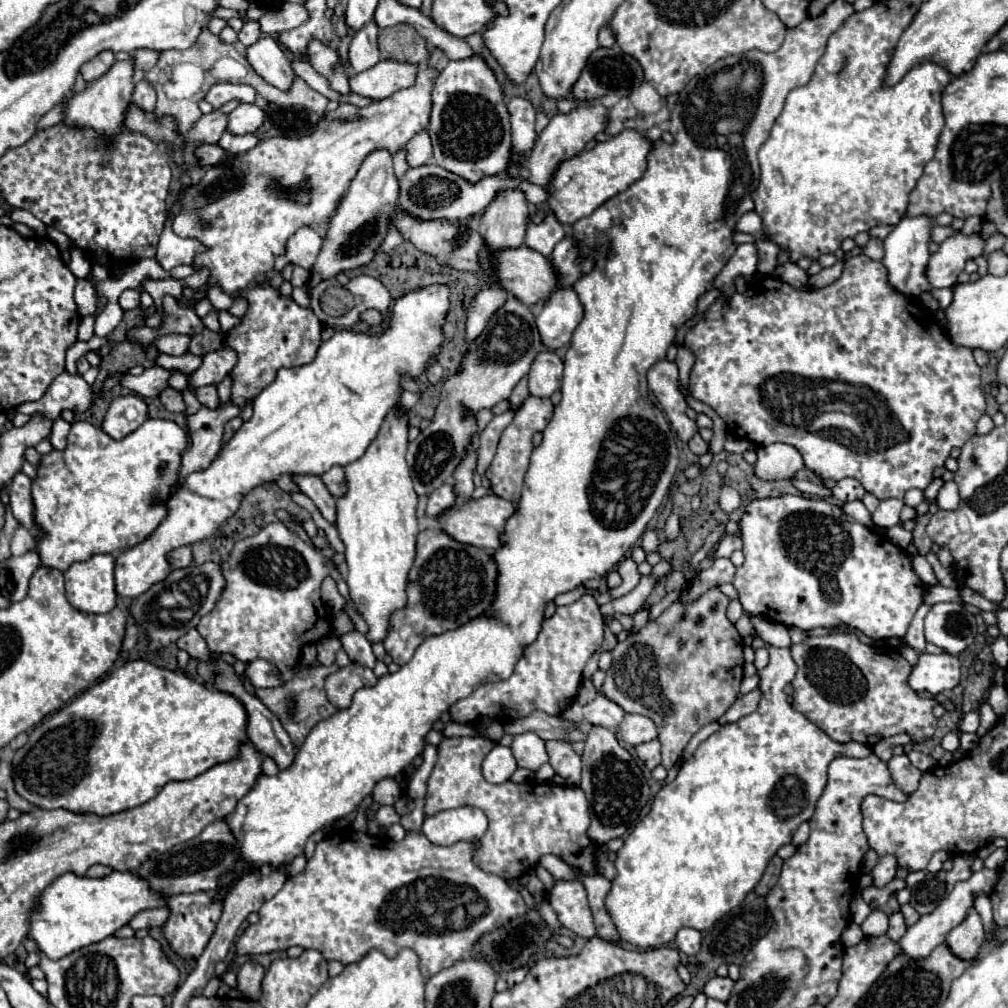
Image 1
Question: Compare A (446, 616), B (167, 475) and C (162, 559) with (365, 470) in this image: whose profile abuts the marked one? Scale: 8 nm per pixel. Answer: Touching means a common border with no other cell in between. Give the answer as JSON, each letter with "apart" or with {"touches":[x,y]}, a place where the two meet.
{"A":{"touches":[405,586]},"B":"apart","C":{"touches":[373,438]}}

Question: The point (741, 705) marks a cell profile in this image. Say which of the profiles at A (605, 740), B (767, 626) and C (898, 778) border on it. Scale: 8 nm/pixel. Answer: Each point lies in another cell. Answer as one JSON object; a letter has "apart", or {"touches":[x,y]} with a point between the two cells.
{"A":"apart","B":"apart","C":"apart"}

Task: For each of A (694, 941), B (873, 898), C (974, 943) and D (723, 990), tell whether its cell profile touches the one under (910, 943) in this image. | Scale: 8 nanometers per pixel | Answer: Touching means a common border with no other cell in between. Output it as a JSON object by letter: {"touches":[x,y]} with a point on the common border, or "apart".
{"A":"apart","B":"apart","C":{"touches":[958,923]},"D":"apart"}

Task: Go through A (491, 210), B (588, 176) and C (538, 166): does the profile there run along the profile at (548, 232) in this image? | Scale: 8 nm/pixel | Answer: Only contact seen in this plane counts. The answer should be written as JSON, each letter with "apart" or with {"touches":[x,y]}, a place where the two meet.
{"A":{"touches":[525,232]},"B":{"touches":[556,218]},"C":"apart"}

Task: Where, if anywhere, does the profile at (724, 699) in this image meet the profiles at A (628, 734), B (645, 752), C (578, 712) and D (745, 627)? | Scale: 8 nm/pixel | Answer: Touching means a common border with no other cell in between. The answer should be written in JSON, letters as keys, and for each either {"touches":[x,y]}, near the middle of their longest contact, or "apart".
{"A":{"touches":[648,718]},"B":{"touches":[660,750]},"C":{"touches":[615,701]},"D":{"touches":[738,632]}}

